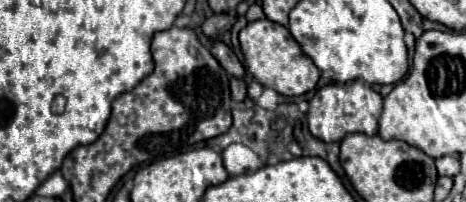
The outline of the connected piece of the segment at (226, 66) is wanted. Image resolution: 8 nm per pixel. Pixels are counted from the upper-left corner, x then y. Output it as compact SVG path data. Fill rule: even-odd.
M214 43L212 45L212 55L216 57L216 61L222 65L222 69L230 75L230 77L236 77L236 79L244 79L244 67L242 63L236 59L236 55L232 53L230 47L226 47L224 43Z

